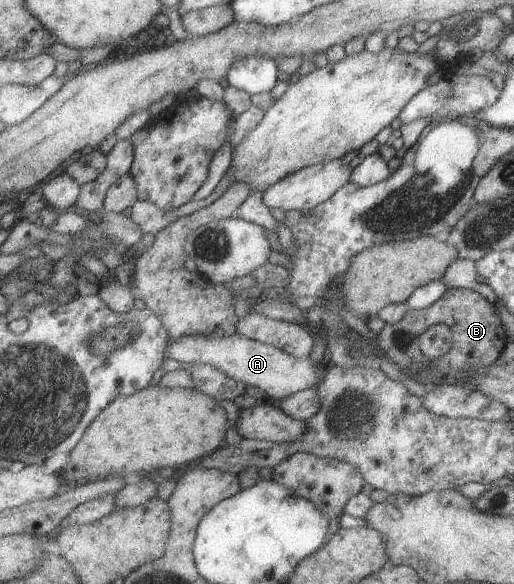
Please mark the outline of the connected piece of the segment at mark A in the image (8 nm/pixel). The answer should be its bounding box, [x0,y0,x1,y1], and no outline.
[166,331,323,403]

